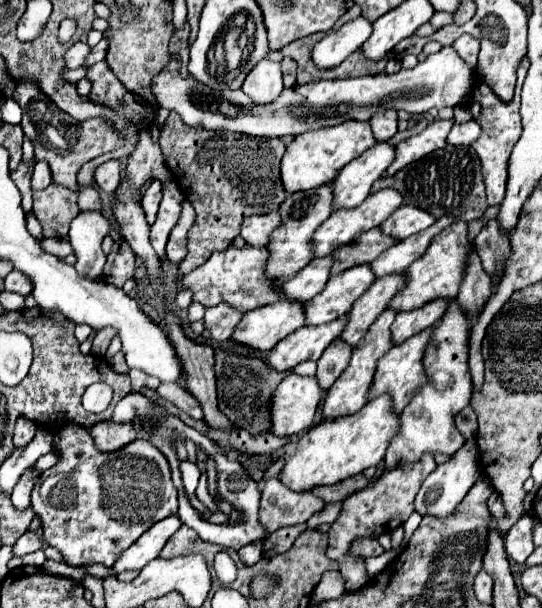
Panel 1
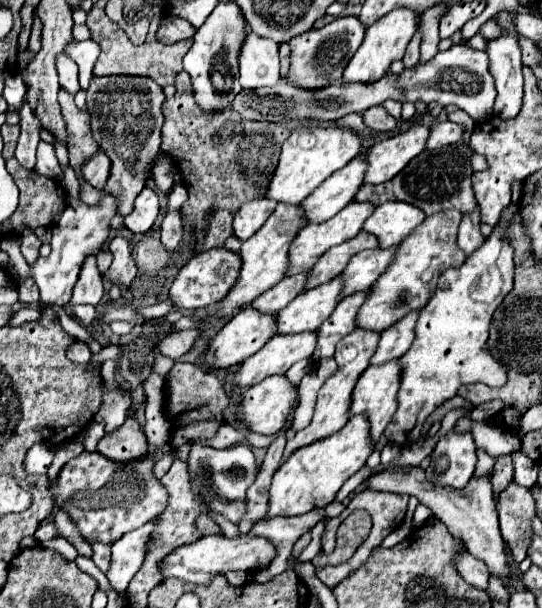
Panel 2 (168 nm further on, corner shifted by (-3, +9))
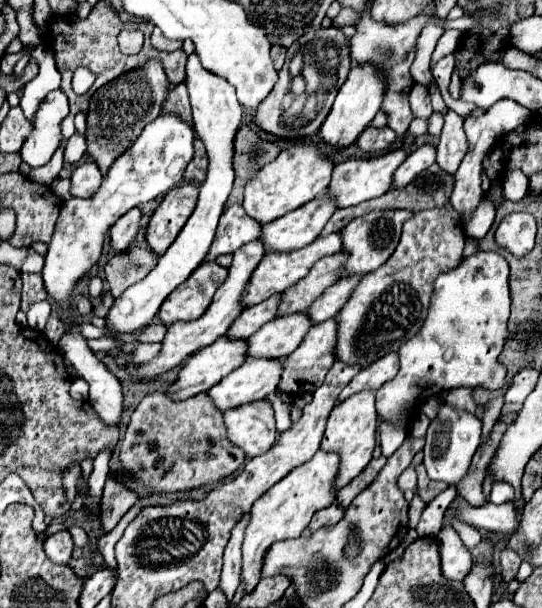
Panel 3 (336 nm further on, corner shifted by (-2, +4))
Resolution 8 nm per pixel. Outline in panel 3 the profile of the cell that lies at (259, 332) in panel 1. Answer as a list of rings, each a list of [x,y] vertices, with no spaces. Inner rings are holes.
[[[221,336],[219,340],[215,340],[215,344],[207,346],[205,350],[195,352],[193,356],[189,356],[189,360],[183,364],[183,368],[177,374],[177,380],[165,390],[165,394],[169,394],[171,400],[187,400],[193,398],[201,392],[207,392],[209,388],[213,388],[225,374],[233,372],[235,368],[239,368],[239,364],[245,360],[245,342],[243,340],[225,340],[225,336]]]

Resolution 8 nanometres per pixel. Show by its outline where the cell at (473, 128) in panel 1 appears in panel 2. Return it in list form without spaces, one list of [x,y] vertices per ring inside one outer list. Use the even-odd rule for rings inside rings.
[[[444,121],[444,123],[438,123],[436,127],[432,127],[432,133],[430,133],[430,139],[426,143],[426,149],[440,149],[440,147],[446,147],[446,145],[452,145],[456,141],[462,139],[466,127],[460,125],[460,123],[452,123],[452,121]]]

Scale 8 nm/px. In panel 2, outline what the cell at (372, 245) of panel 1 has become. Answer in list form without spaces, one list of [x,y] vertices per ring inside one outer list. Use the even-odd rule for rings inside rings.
[[[360,231],[354,239],[348,239],[342,245],[330,247],[320,259],[318,263],[312,267],[306,289],[318,287],[322,283],[328,283],[330,279],[334,279],[336,275],[340,275],[346,269],[346,263],[364,249],[376,249],[380,247],[378,239],[374,239],[374,235],[366,235],[366,231]]]

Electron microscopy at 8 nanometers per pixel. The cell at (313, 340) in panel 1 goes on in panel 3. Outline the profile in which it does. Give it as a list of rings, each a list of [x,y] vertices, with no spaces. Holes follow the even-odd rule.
[[[247,358],[237,370],[233,370],[219,384],[207,390],[207,396],[221,412],[249,404],[253,400],[261,400],[277,390],[281,362],[283,360]]]

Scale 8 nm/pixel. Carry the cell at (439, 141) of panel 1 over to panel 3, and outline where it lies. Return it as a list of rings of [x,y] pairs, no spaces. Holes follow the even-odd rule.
[[[393,150],[387,152],[379,158],[363,158],[363,160],[347,160],[339,166],[335,166],[329,188],[327,188],[327,196],[337,204],[337,208],[349,208],[349,206],[357,206],[369,198],[377,198],[381,194],[385,194],[391,188],[391,180],[393,180],[393,172],[397,170],[397,166],[407,158],[407,154],[403,150]]]

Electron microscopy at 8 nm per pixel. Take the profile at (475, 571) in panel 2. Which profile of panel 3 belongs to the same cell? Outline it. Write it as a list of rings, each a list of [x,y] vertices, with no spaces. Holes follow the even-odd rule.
[[[443,528],[437,536],[439,554],[441,554],[441,574],[447,580],[461,582],[471,568],[471,554],[461,542],[459,534],[453,528]]]

